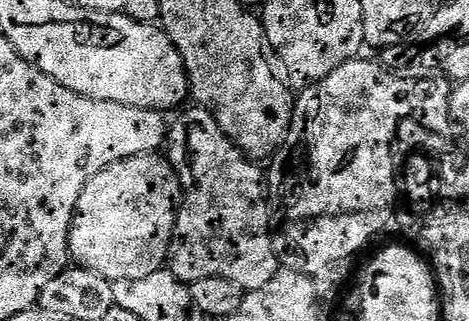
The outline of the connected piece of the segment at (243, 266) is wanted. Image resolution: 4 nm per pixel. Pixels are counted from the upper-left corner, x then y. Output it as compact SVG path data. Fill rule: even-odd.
M193 109L168 130L168 161L174 167L181 193L186 193L186 199L183 202L181 199L176 210L168 269L187 284L208 276L220 276L224 280L232 280L232 284L236 284L243 292L264 288L278 275L280 269L278 254L274 250L272 211L264 170L219 128L209 110Z

